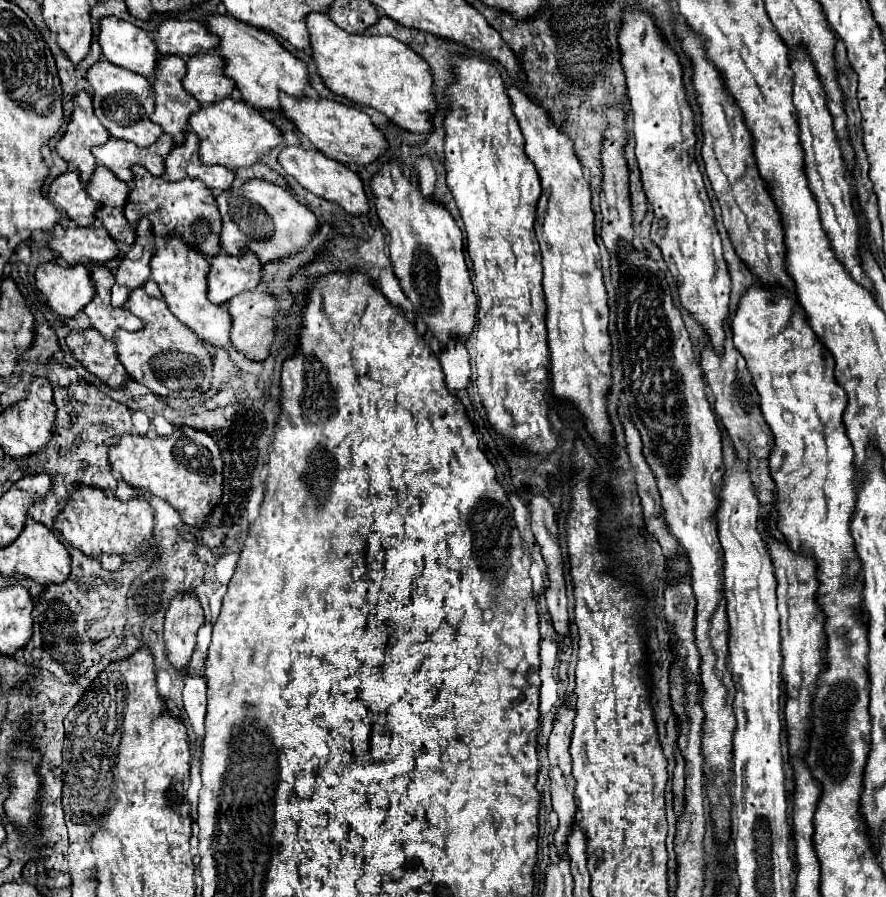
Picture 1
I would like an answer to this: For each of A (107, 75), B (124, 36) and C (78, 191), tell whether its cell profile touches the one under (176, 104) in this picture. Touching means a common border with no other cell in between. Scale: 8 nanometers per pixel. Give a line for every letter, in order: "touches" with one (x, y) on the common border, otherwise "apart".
A: touches (154, 109)
B: touches (155, 69)
C: apart

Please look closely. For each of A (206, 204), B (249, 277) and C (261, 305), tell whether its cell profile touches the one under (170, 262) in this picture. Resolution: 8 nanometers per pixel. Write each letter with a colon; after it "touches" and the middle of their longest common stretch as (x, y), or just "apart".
A: touches (186, 245)
B: touches (207, 288)
C: touches (231, 328)

